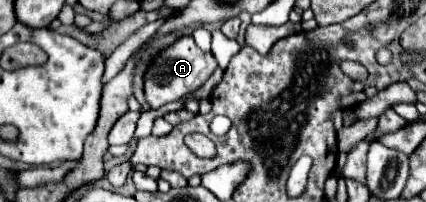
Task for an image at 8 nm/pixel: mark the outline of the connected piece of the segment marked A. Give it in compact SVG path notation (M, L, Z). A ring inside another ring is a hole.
M194 37L178 39L166 51L162 51L162 55L158 55L154 59L152 67L146 73L144 91L146 91L146 99L148 99L150 107L156 109L156 107L162 107L162 105L166 105L170 101L178 101L180 97L184 97L188 93L194 93L216 71L216 67L218 65L216 65L216 59L212 57L212 53L204 53L194 43Z

